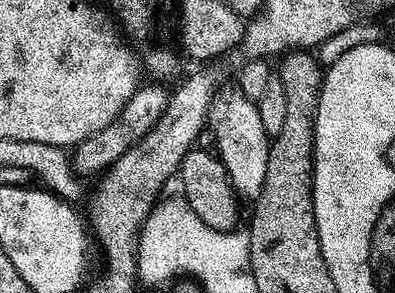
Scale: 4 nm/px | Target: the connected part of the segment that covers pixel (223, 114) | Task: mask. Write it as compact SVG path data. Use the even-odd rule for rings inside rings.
M230 84L211 97L208 113L208 130L214 133L217 157L230 175L235 191L247 200L258 198L260 188L264 188L264 172L268 172L268 152L272 141L264 130L257 106L256 102L238 91L237 85Z

